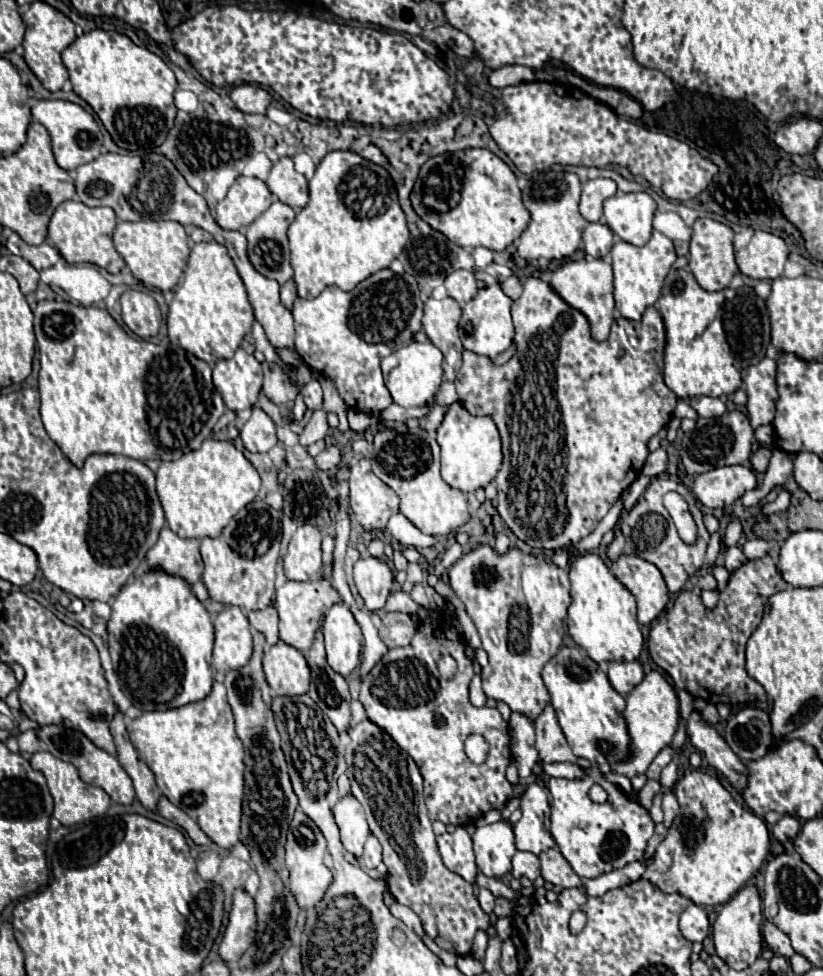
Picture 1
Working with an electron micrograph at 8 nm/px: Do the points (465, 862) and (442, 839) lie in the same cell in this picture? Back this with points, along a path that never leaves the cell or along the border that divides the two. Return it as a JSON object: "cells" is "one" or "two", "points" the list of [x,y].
{"cells":"one","points":[[451,859]]}

